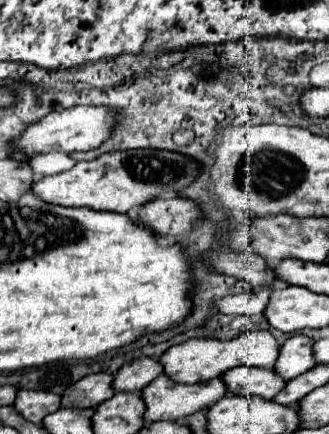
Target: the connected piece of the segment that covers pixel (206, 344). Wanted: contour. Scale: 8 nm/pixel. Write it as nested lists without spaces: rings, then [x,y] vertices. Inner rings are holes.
[[[266,330],[260,332],[244,332],[238,338],[232,340],[212,340],[212,338],[192,338],[178,346],[168,348],[160,362],[164,366],[164,374],[180,384],[196,384],[204,380],[212,380],[222,376],[226,370],[248,364],[248,366],[260,366],[260,368],[272,368],[278,360],[280,342]]]

